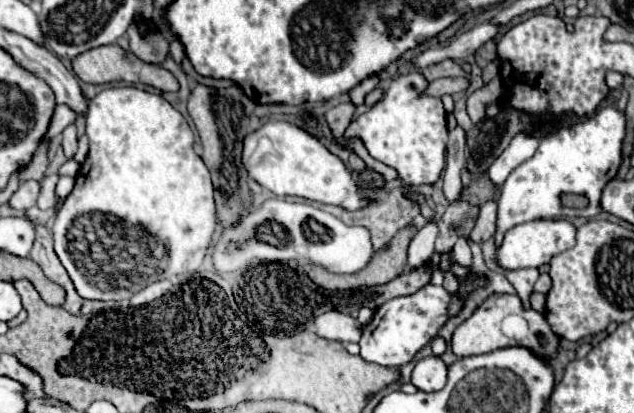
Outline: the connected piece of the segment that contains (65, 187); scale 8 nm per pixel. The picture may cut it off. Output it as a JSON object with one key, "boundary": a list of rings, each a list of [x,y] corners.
{"boundary":[[[59,177],[59,183],[57,183],[57,187],[55,187],[57,199],[65,199],[65,197],[71,193],[73,185],[75,185],[75,181],[73,181],[71,177]]]}

